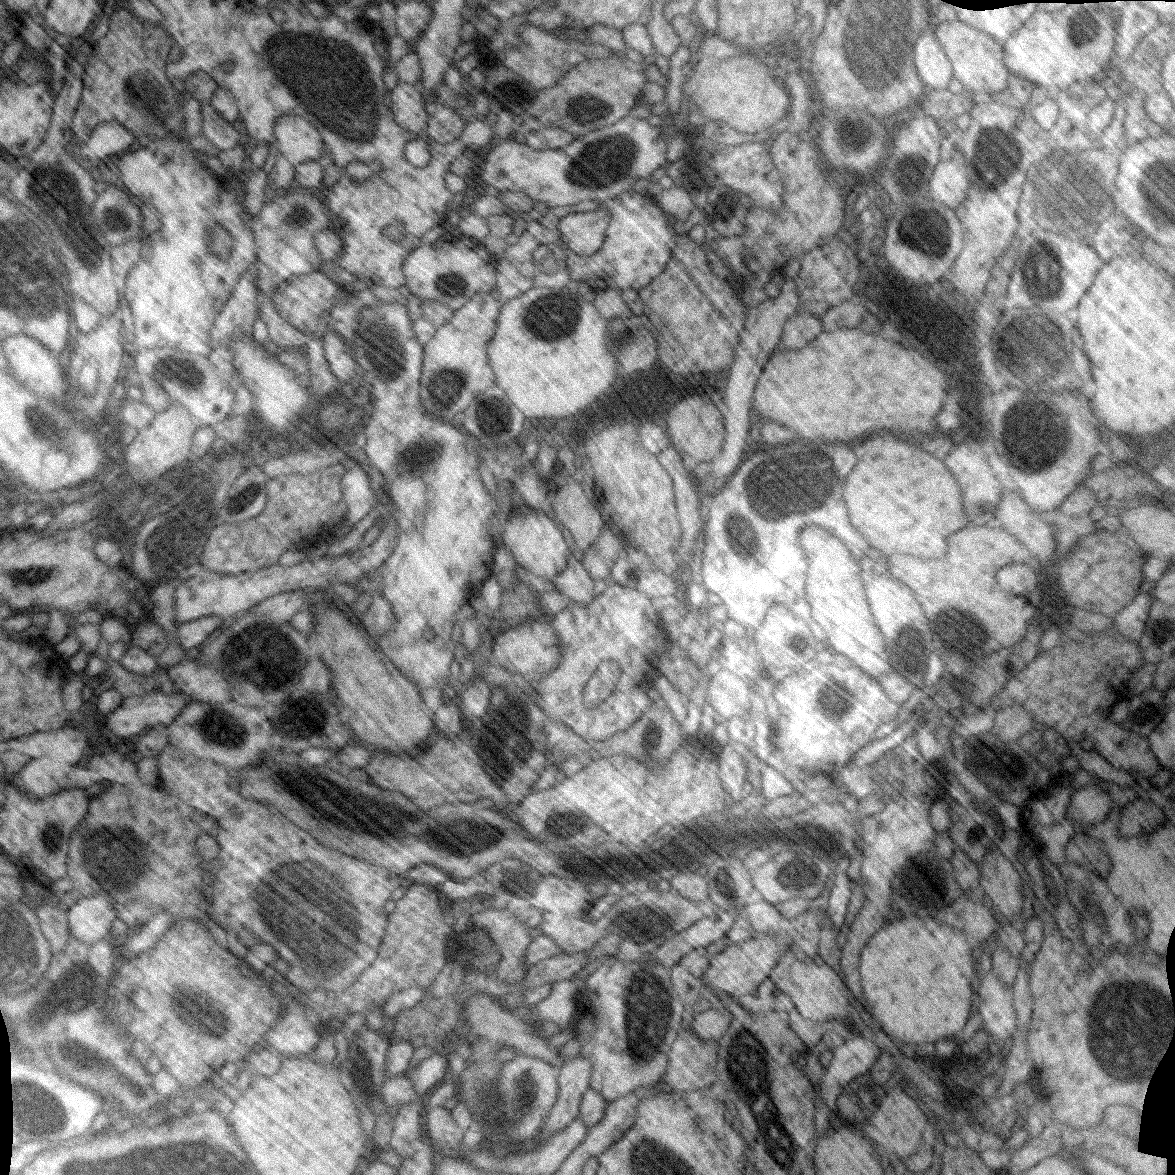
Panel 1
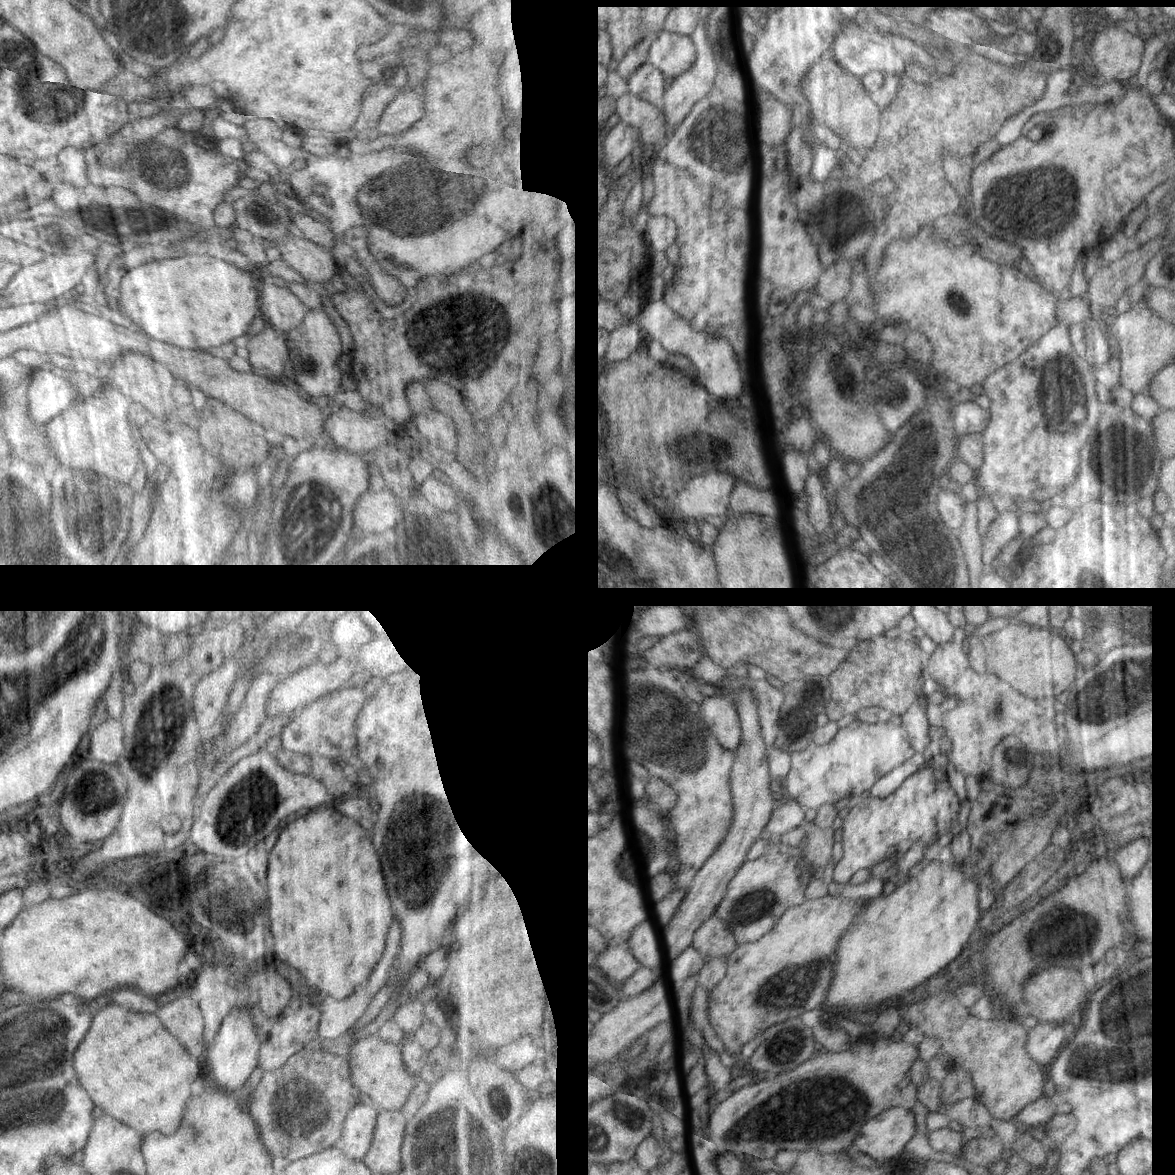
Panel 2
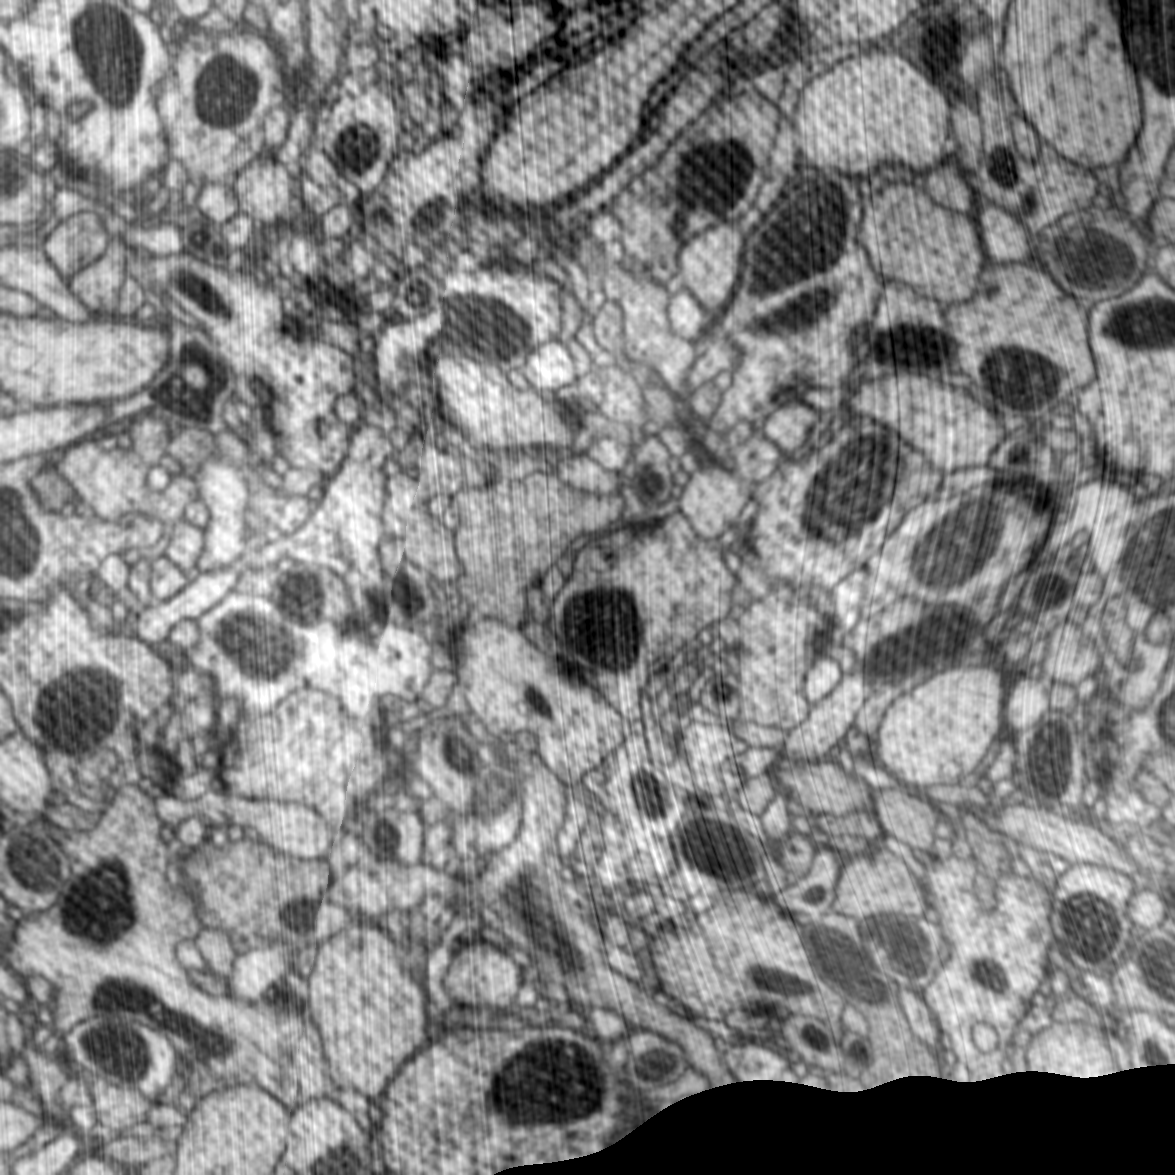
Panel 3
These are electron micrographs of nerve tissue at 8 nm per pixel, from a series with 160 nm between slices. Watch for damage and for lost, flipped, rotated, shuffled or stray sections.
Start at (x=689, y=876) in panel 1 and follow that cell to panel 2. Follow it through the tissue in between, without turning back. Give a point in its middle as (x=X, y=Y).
(x=1173, y=308)

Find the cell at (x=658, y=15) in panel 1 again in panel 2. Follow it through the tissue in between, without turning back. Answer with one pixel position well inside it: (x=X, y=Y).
(x=936, y=624)

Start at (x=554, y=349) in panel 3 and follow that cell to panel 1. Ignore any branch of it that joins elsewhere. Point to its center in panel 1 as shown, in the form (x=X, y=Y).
(x=536, y=541)

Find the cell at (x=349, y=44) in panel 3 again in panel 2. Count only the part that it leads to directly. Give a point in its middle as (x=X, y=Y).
(x=788, y=817)

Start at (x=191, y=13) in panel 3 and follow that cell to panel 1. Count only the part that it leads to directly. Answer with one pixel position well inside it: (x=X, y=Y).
(x=299, y=140)

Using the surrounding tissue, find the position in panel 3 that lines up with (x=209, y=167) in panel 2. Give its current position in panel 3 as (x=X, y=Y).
(x=1014, y=525)

